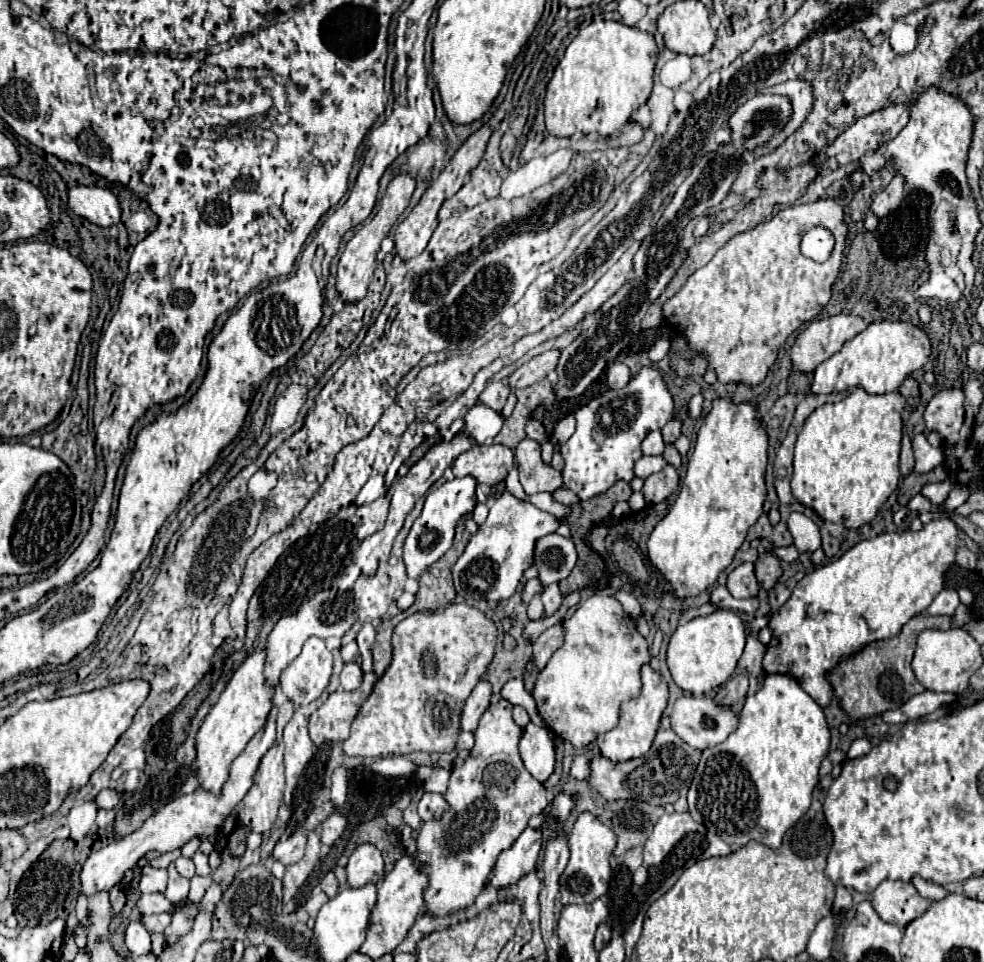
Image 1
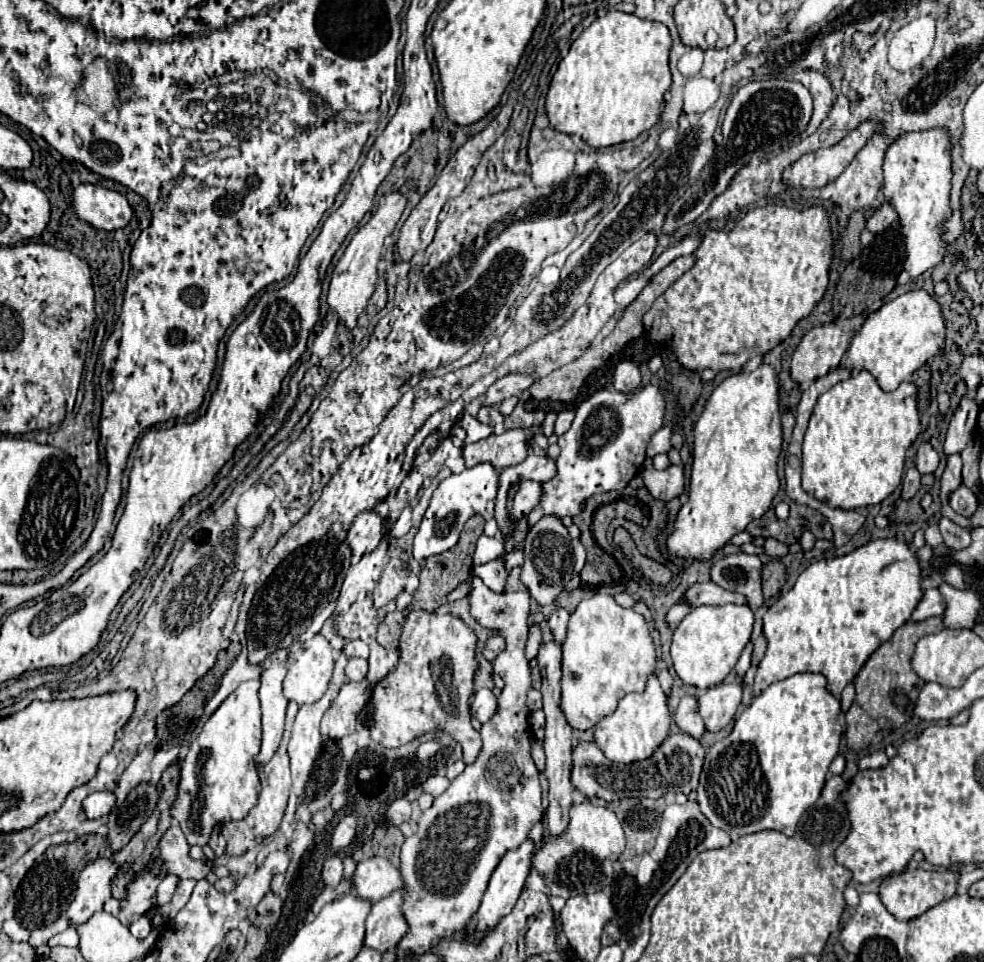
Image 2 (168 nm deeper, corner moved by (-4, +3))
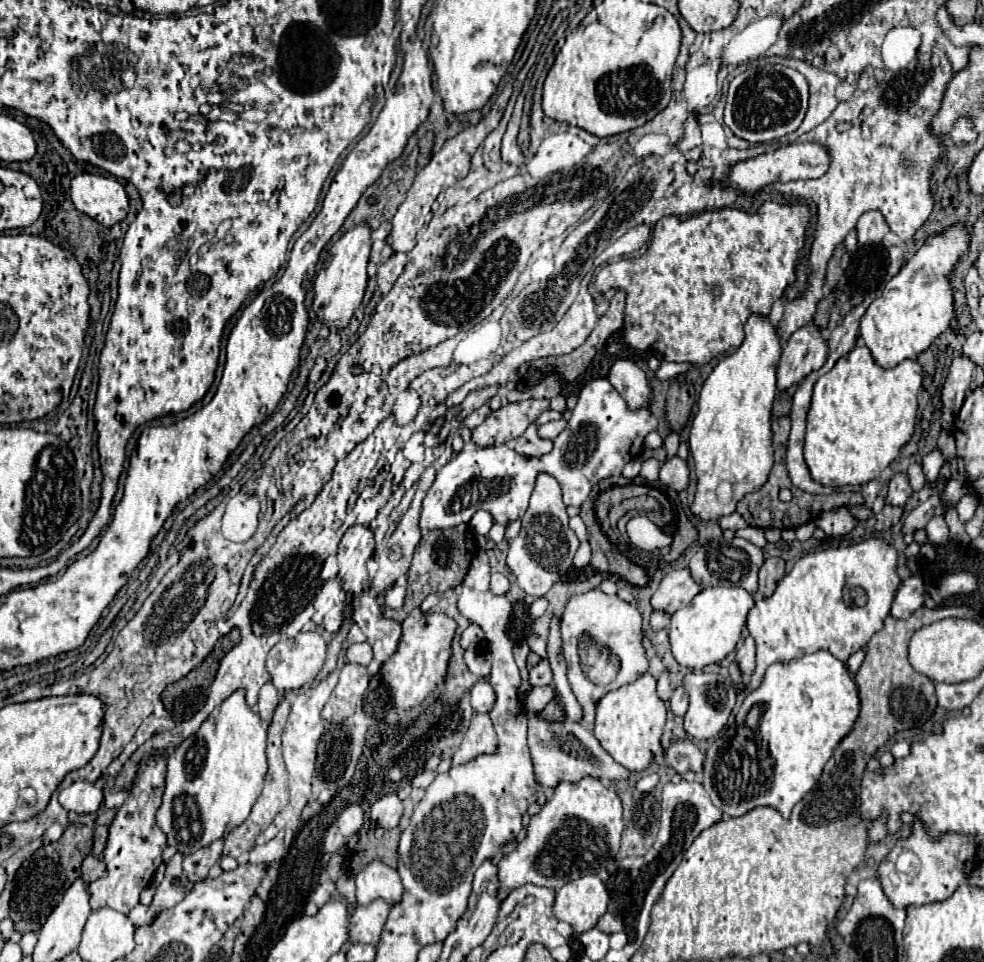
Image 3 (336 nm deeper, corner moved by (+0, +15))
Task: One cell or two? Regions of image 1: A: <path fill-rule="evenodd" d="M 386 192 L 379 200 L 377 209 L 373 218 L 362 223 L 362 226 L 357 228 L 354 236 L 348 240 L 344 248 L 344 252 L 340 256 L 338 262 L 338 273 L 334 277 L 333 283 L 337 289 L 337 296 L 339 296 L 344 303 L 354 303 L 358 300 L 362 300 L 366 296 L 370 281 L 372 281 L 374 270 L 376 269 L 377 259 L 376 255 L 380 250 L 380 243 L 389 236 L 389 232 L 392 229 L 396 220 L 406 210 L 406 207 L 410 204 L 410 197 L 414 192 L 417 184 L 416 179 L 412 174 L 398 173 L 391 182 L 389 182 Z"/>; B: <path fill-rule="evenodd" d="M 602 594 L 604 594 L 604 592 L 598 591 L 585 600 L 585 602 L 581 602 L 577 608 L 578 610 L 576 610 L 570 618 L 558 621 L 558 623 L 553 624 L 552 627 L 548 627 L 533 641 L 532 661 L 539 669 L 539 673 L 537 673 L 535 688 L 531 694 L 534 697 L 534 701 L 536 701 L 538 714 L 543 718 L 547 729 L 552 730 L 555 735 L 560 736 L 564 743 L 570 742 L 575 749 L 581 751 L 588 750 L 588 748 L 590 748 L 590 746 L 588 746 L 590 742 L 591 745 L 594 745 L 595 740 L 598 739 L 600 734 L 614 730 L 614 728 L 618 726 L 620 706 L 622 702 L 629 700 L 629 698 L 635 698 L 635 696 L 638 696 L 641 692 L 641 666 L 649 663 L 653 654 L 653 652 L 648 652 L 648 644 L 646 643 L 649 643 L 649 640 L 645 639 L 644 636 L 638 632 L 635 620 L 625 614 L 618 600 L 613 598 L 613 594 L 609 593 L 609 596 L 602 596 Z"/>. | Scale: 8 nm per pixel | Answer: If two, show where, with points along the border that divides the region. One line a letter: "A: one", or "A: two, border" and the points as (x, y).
A: one
B: two, border (563, 621), (562, 642), (545, 663), (544, 667), (539, 669)

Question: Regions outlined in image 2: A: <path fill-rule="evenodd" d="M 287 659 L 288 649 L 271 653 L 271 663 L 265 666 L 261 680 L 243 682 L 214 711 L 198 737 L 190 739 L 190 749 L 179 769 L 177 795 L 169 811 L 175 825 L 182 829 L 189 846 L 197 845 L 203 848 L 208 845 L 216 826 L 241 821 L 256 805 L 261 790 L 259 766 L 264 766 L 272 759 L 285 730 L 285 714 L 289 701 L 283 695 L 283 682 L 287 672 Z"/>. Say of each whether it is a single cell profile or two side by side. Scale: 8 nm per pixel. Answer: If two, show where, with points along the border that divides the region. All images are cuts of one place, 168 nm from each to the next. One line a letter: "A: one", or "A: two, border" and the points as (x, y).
A: two, border (261, 680), (258, 699), (262, 736), (254, 758), (258, 766)

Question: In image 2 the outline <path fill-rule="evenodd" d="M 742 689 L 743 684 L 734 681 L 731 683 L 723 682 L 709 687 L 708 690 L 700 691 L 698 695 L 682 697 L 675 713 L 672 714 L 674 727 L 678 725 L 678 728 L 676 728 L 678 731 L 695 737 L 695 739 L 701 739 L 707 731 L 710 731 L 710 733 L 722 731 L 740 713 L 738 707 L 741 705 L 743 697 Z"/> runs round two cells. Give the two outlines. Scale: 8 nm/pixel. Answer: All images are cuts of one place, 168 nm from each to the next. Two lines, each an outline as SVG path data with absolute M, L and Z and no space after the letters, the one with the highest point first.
M733 681L719 683L698 693L698 710L704 720L706 731L710 733L722 731L738 716L740 713L738 707L743 697L742 689L743 684Z
M686 695L679 701L679 705L672 714L674 727L678 725L678 731L686 733L695 739L701 739L707 733L704 720L699 714L697 695Z

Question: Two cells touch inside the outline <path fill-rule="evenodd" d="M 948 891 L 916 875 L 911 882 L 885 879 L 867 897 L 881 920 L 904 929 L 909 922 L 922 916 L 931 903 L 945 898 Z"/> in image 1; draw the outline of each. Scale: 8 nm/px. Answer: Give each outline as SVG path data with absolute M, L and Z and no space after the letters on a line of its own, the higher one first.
M918 875L912 877L911 883L915 886L918 894L920 894L922 898L930 899L931 903L942 900L942 898L947 896L949 891L948 888L940 886L935 882L927 882Z
M885 879L867 897L881 920L901 929L931 905L930 899L922 898L911 882L901 880Z

